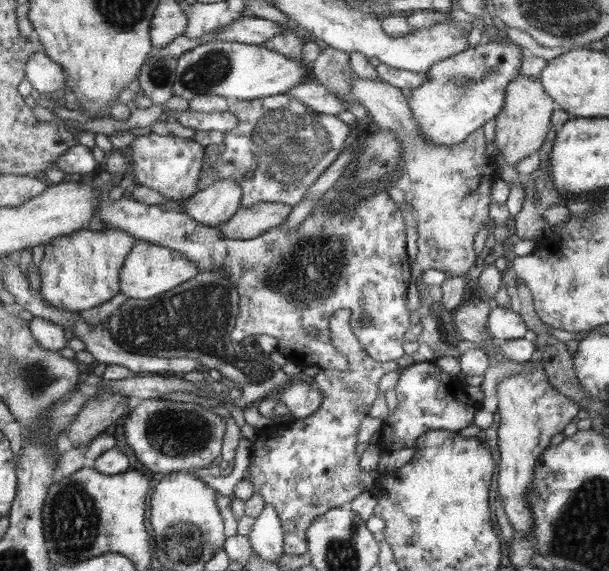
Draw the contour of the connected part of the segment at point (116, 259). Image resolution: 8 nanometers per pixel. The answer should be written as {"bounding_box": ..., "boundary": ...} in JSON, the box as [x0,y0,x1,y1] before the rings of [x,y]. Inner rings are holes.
{"bounding_box":[39,227,134,313],"boundary":[[[115,227],[99,231],[83,229],[47,242],[39,266],[41,296],[55,308],[77,313],[109,302],[121,293],[122,267],[134,242],[133,236]]]}

